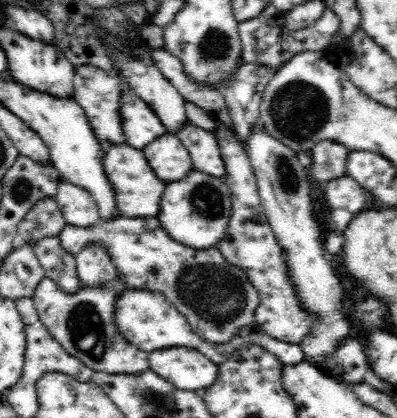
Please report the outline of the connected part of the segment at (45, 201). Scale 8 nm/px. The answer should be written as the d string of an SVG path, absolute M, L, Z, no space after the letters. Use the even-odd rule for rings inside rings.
M53 197L41 198L18 223L19 241L34 244L57 236L66 226L63 212Z

